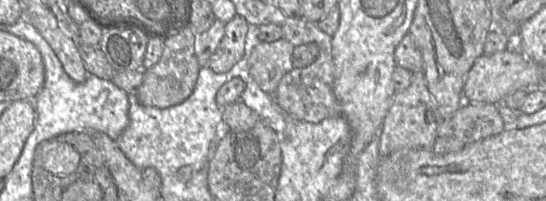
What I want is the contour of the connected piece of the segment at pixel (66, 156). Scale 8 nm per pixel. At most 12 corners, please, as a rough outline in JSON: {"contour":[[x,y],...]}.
{"contour":[[42,141],[35,151],[43,168],[58,177],[80,162],[71,145]]}

